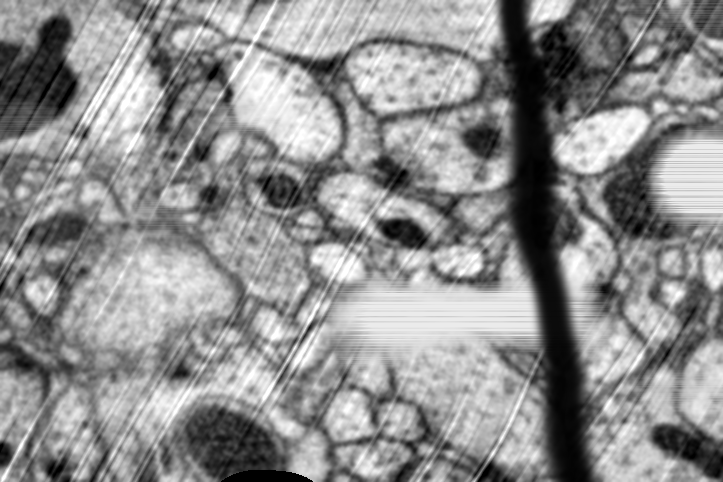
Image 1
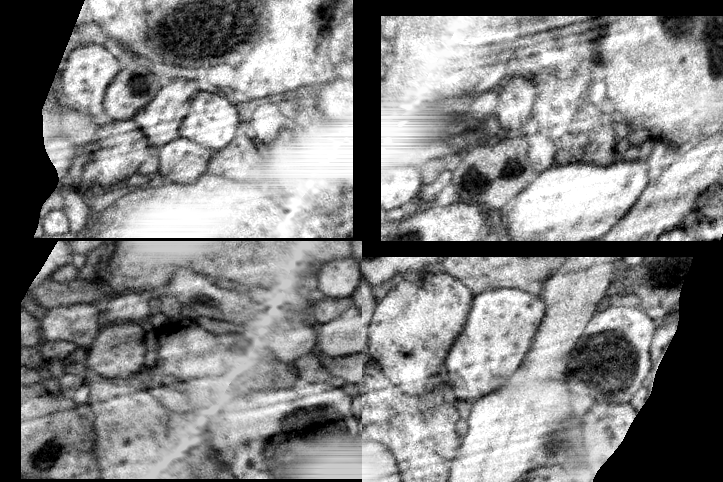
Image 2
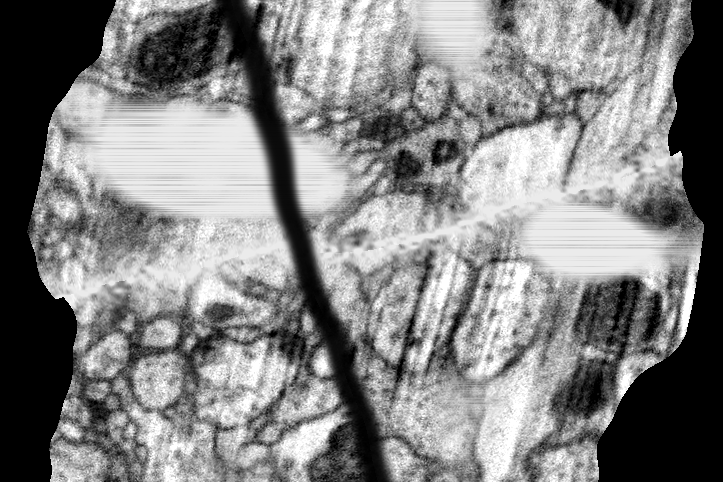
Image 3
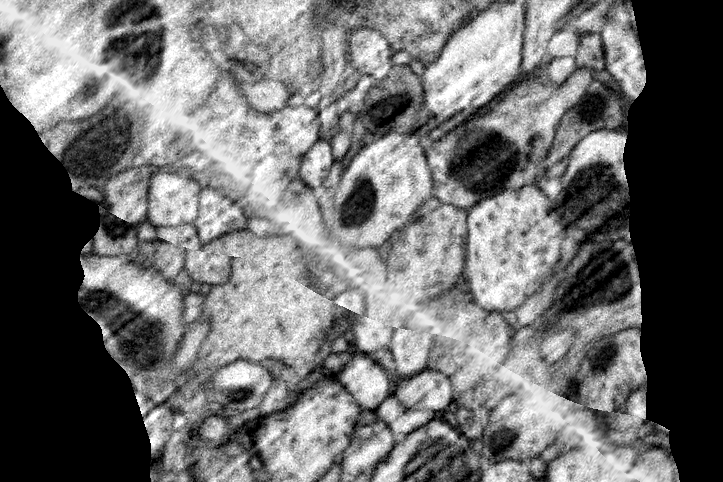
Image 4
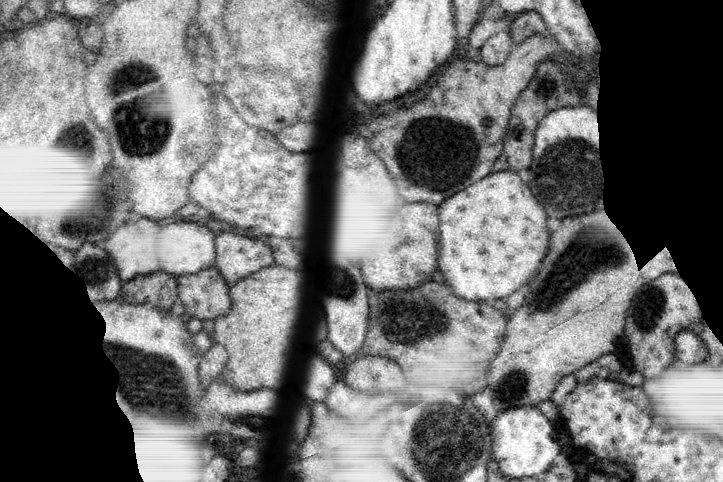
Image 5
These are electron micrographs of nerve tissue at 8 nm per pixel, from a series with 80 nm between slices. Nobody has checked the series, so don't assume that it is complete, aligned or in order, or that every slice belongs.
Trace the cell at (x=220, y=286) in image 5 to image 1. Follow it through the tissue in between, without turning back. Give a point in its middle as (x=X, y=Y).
(x=400, y=420)

